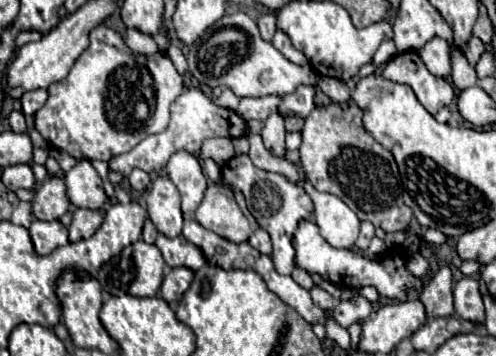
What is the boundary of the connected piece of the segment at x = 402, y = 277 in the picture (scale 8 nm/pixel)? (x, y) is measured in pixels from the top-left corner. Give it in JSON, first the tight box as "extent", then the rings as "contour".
{"extent":[294,221,422,301],"contour":[[[300,221],[300,227],[294,235],[294,249],[296,249],[296,265],[306,269],[310,275],[318,273],[326,281],[338,285],[338,287],[366,287],[372,285],[382,297],[396,299],[396,301],[408,301],[410,289],[422,289],[422,279],[414,277],[408,271],[406,257],[402,249],[390,249],[382,259],[366,259],[362,253],[350,251],[350,249],[336,249],[332,247],[318,231],[318,225],[312,221]]]}

